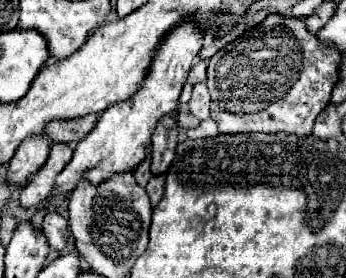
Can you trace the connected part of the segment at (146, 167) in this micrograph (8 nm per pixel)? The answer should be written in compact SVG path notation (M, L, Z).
M147 152L145 160L135 168L135 180L137 180L137 184L143 184L145 186L149 178L151 178L151 156Z

